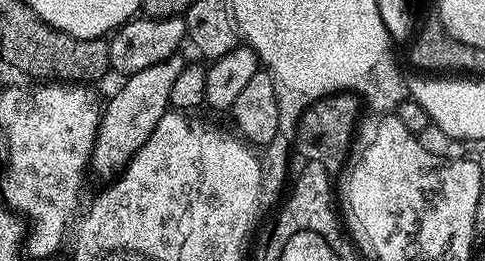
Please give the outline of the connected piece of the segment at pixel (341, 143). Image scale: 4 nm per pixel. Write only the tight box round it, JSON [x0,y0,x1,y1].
[290,91,362,184]

